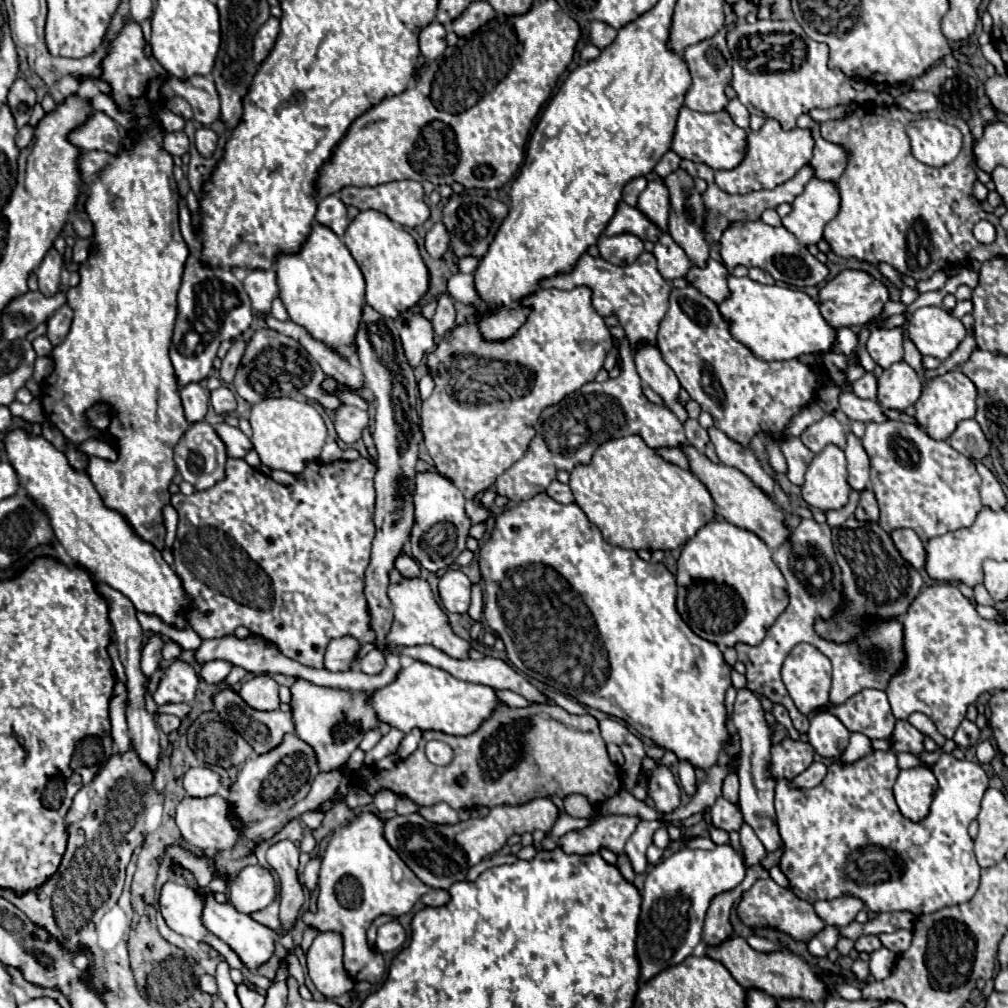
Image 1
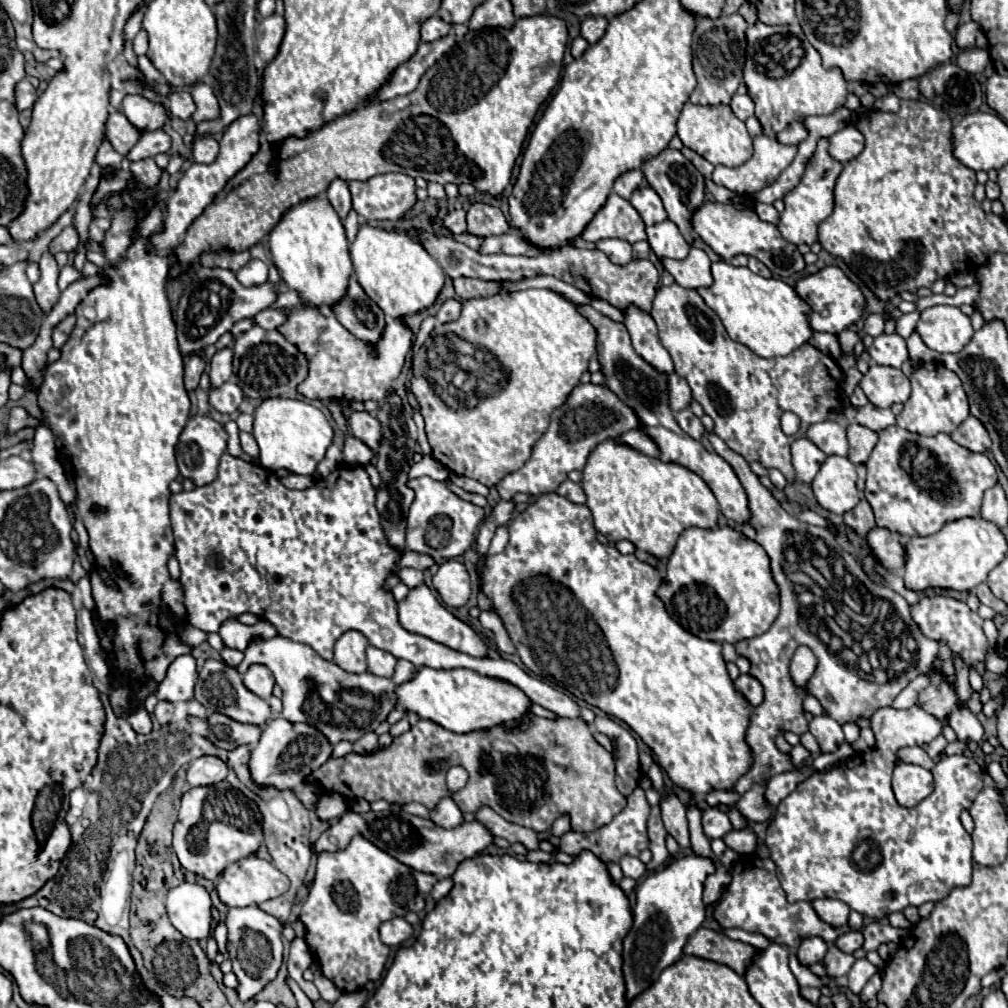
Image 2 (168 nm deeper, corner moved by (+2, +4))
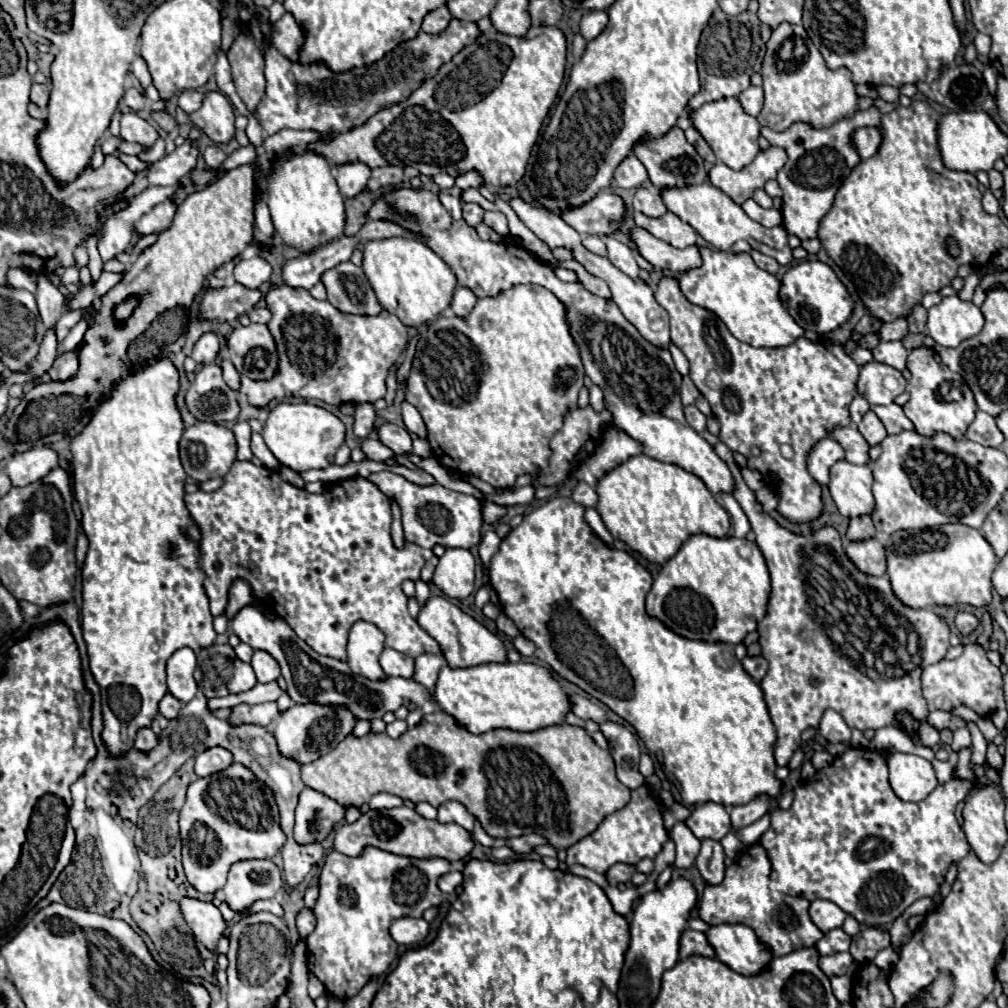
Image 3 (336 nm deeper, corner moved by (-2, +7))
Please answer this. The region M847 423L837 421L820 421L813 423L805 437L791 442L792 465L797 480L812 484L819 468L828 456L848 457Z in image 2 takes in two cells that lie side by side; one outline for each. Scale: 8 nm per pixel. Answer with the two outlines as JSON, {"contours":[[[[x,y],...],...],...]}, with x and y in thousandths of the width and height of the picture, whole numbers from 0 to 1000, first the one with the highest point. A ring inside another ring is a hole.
{"contours":[[[[813,418],[802,424],[800,434],[820,452],[841,453],[843,442],[839,423],[840,420],[830,418]]],[[[794,434],[785,438],[784,448],[786,461],[791,470],[791,476],[797,479],[806,480],[806,477],[813,468],[813,464],[820,455],[818,450],[807,438],[801,434]]]]}

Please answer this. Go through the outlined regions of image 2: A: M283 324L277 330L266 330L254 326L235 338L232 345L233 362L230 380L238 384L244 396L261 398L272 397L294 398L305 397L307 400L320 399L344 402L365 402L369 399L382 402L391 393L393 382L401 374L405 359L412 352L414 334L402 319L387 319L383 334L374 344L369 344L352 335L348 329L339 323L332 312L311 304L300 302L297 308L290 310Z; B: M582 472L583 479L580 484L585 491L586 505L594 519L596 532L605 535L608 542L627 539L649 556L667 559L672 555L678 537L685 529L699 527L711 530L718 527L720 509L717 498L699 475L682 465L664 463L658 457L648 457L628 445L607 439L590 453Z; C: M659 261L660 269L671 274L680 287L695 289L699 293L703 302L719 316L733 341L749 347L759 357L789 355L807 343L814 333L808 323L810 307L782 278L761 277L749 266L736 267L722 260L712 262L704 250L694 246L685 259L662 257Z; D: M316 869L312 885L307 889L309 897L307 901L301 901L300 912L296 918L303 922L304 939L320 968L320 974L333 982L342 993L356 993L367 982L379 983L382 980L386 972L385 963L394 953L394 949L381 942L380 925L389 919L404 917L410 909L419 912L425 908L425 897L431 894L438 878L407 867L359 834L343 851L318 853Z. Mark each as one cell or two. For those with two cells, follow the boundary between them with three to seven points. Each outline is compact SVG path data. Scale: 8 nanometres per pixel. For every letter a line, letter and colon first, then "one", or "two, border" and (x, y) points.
A: two, border (276, 330), (306, 359), (307, 372), (304, 379), (295, 389), (297, 394)
B: one
C: two, border (712, 262), (710, 264), (711, 283), (708, 286), (700, 286), (696, 290)
D: one

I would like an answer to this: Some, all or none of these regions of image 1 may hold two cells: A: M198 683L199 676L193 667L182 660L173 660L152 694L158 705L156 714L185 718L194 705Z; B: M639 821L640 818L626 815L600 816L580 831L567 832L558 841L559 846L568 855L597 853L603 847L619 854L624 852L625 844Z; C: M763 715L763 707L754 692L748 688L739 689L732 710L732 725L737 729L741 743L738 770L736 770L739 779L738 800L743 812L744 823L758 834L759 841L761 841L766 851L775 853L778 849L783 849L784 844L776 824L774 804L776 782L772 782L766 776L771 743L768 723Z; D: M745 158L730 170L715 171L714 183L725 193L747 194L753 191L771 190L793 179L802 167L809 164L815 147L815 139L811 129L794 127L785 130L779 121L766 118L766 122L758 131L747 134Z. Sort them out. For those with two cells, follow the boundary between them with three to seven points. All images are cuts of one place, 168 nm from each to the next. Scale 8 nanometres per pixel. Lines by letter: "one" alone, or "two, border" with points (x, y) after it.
A: two, border (192, 705), (184, 702), (166, 702), (158, 706)
B: one
C: one
D: one

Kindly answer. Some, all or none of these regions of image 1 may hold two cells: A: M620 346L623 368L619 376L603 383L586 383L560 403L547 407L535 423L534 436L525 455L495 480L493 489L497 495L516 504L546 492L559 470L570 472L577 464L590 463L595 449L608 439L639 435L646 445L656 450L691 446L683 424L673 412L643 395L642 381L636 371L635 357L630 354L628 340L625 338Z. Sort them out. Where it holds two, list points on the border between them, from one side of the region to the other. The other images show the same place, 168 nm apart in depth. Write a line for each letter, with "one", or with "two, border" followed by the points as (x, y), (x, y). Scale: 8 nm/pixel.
A: one

